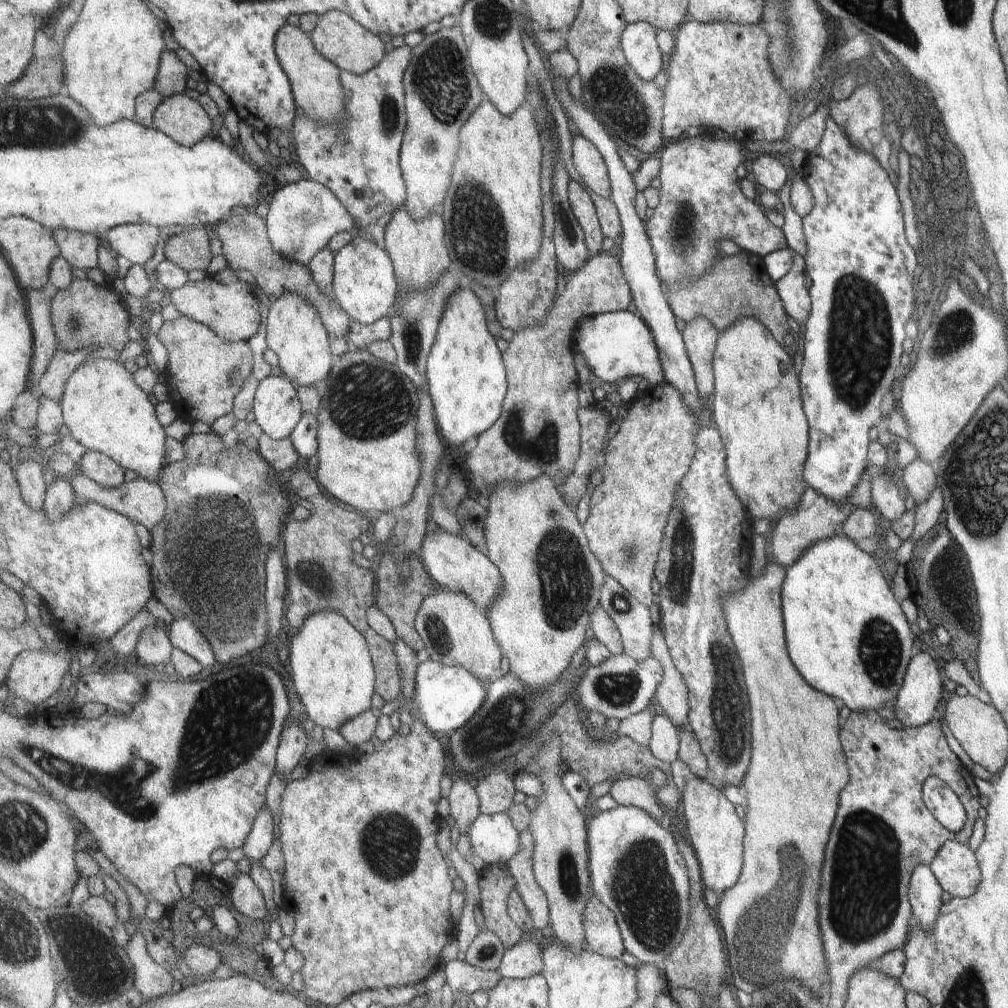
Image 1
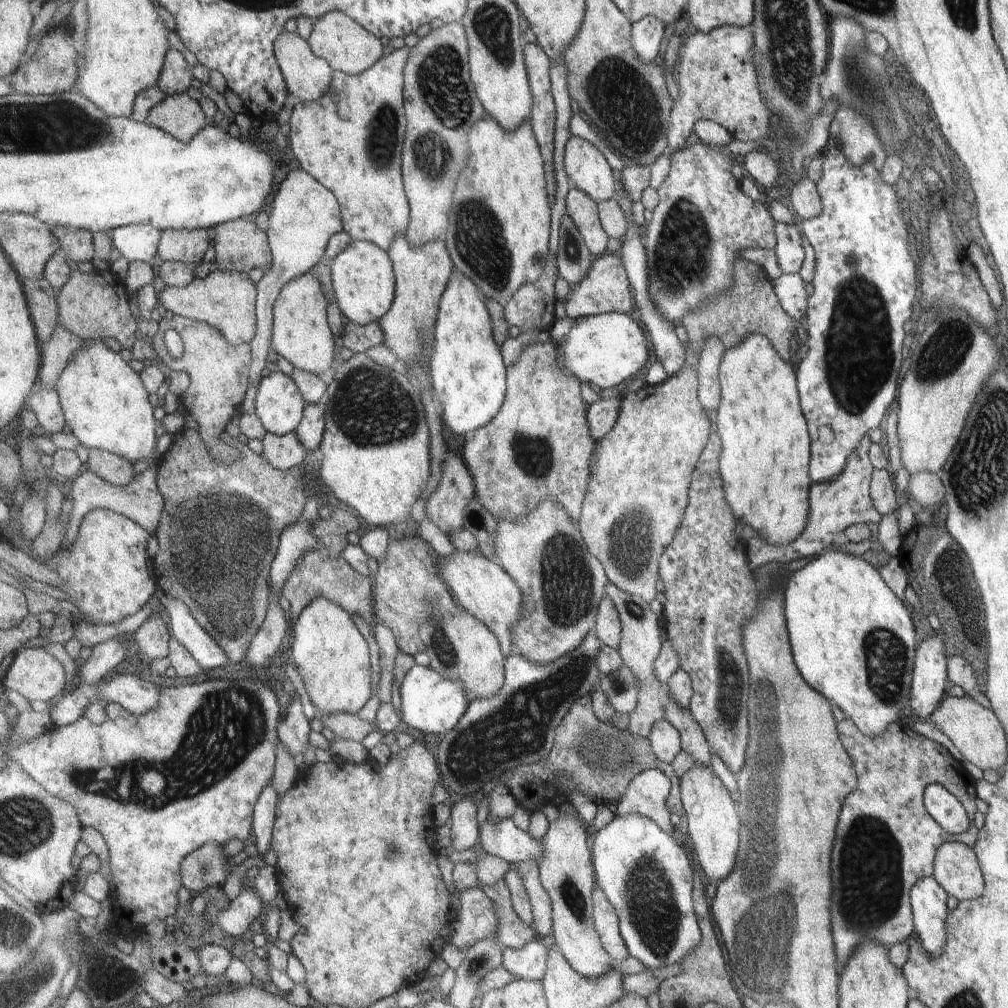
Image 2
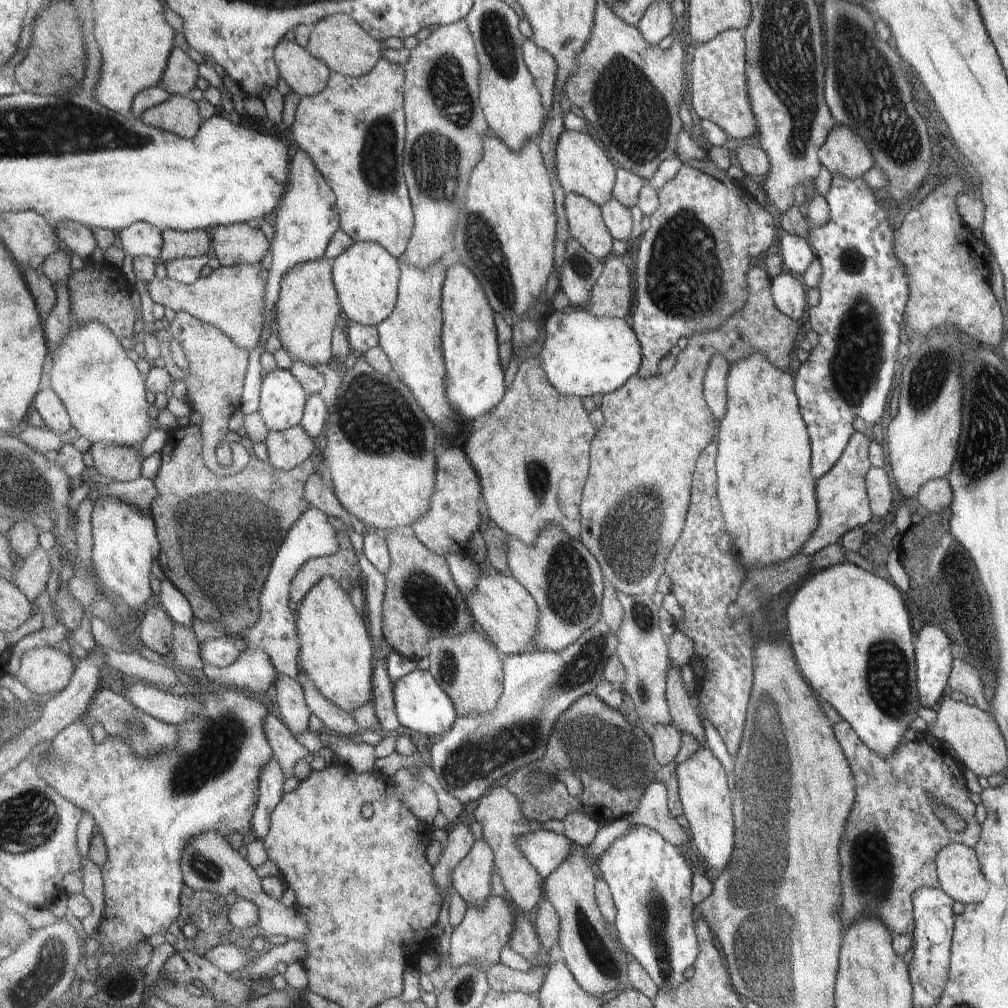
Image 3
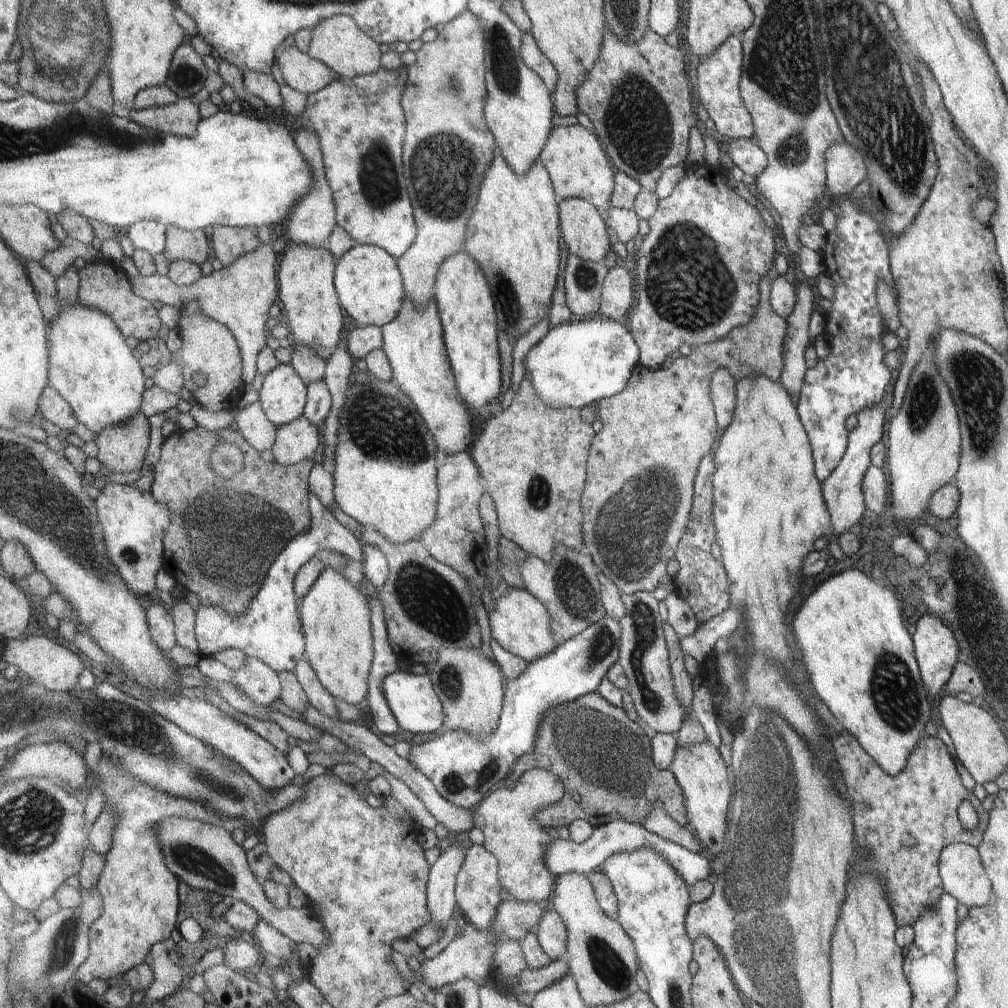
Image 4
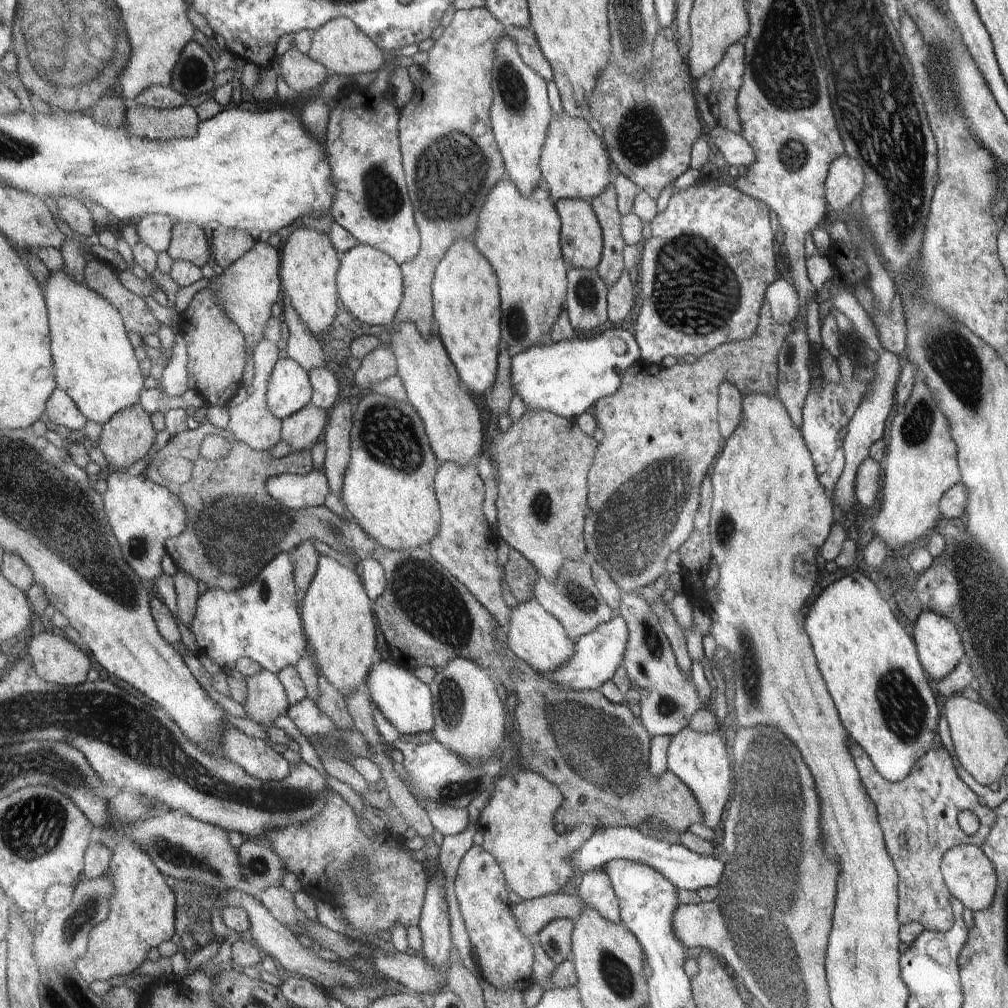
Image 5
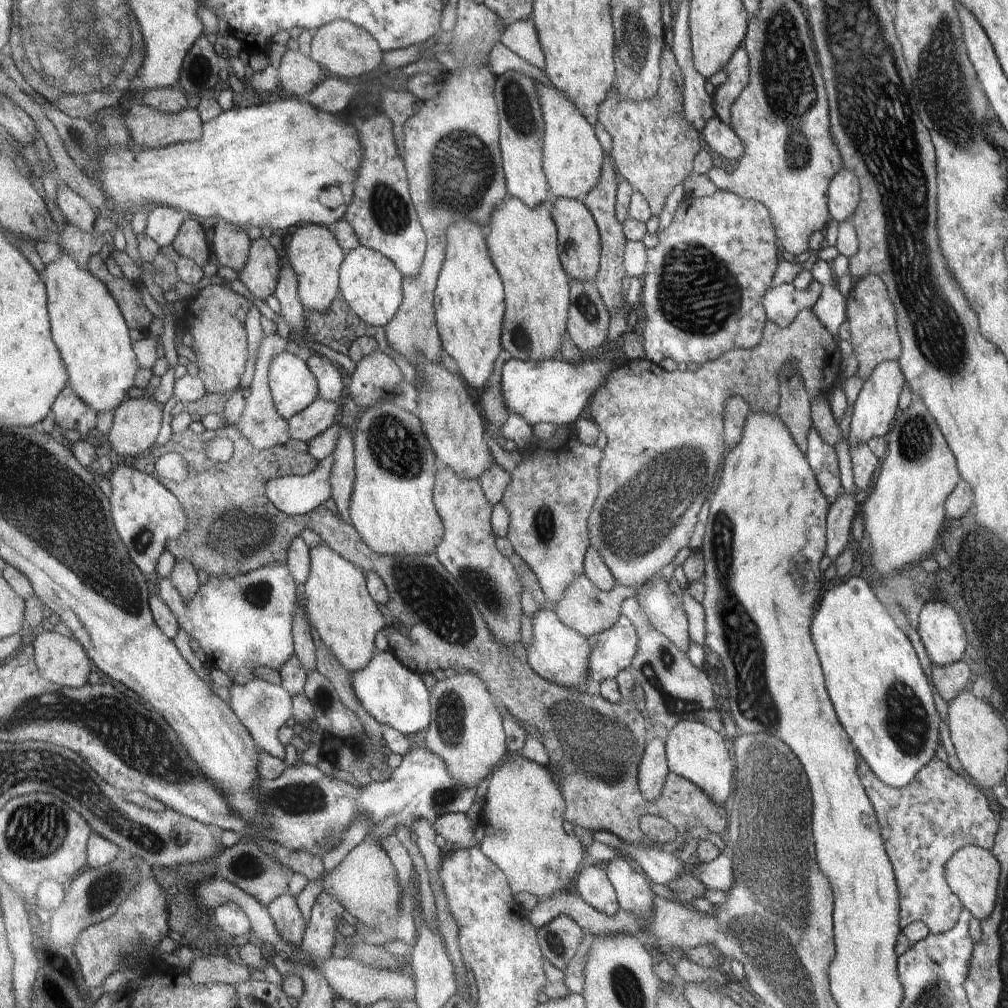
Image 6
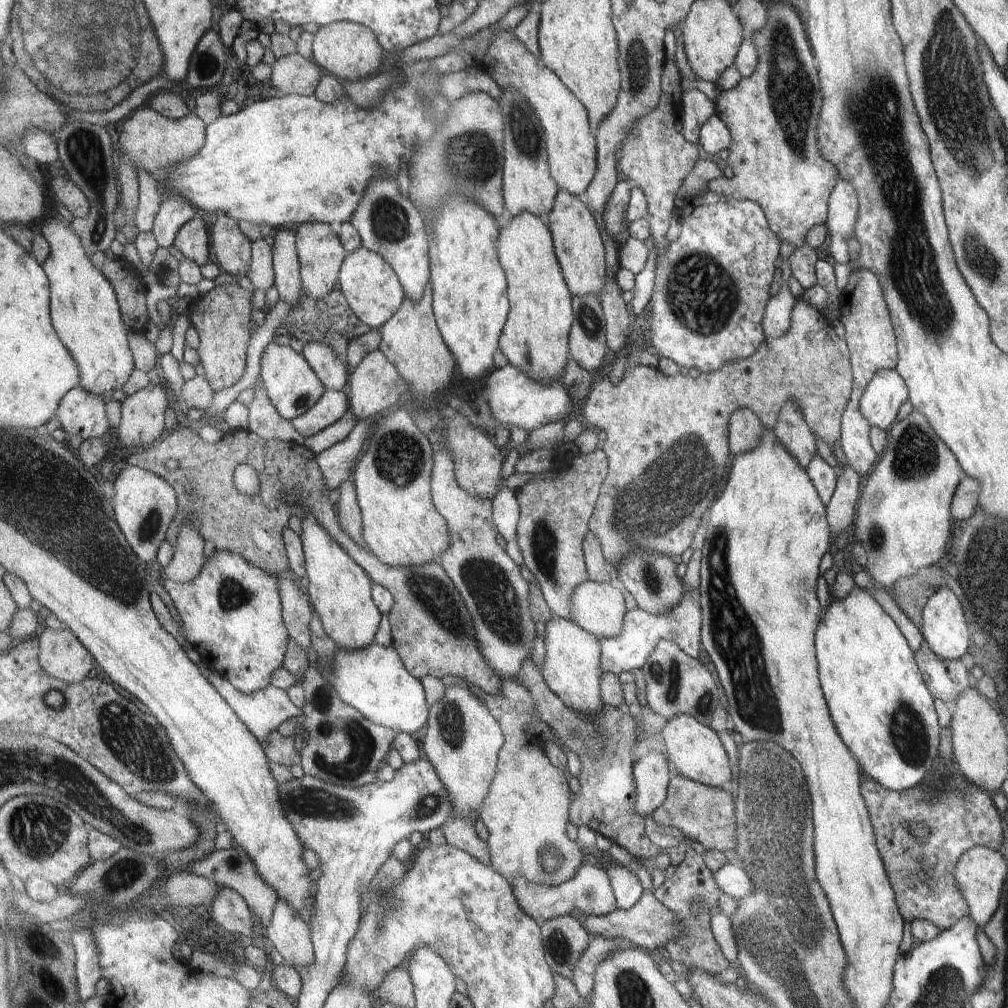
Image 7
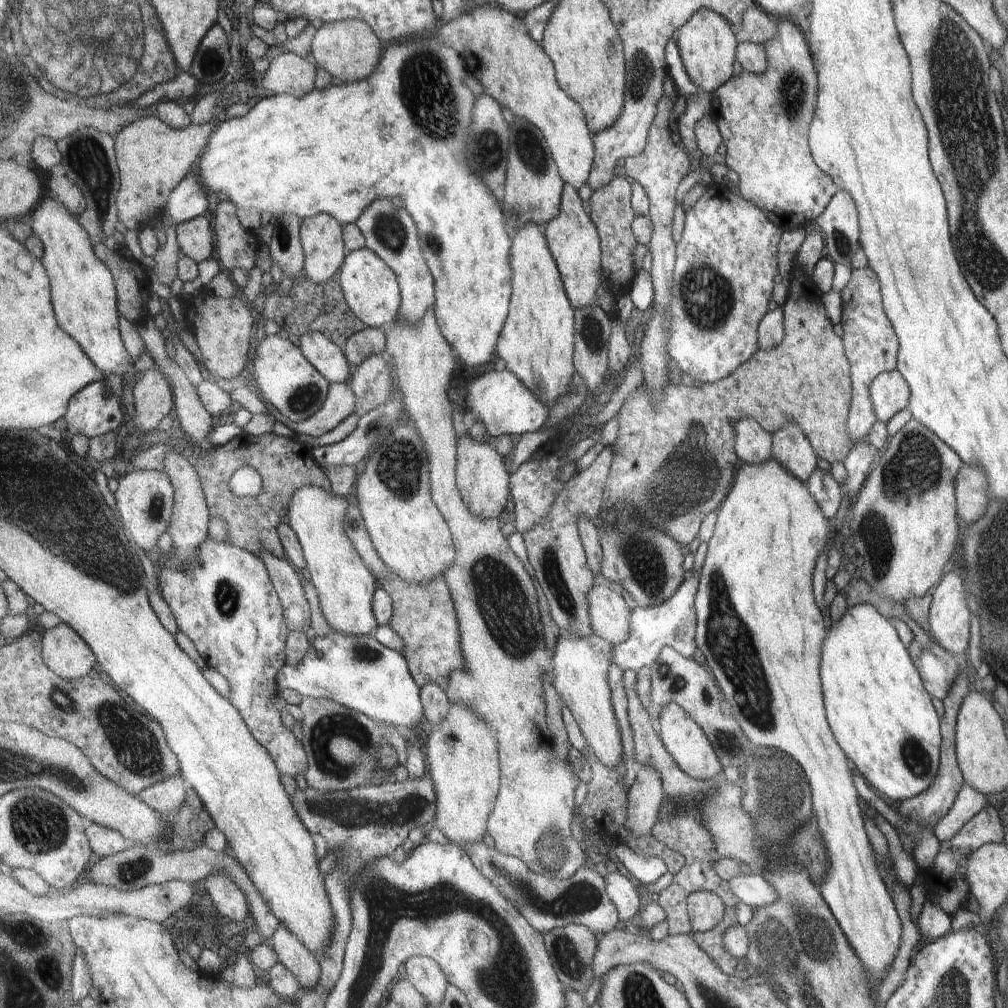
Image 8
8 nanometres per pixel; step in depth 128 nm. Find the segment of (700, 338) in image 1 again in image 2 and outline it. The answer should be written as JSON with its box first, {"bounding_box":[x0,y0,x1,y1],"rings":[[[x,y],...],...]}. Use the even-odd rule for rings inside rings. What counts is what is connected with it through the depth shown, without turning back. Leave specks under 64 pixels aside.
{"bounding_box":[697,338,724,412],"rings":[[[708,338],[702,345],[700,364],[697,365],[700,378],[699,396],[705,410],[714,412],[720,404],[719,366],[724,356],[724,345],[716,338]]]}

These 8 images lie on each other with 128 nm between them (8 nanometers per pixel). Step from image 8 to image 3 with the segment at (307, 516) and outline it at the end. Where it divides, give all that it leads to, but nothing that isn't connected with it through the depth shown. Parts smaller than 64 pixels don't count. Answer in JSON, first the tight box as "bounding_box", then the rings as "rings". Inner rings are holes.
{"bounding_box":[297,577,374,713],"rings":[[[331,577],[323,578],[297,608],[300,668],[315,682],[319,692],[347,713],[372,702],[374,643],[365,616],[357,612],[349,594]]]}

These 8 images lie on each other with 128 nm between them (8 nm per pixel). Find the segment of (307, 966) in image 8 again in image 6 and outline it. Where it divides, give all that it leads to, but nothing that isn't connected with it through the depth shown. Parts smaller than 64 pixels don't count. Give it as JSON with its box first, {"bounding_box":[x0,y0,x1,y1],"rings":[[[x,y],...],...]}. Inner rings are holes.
{"bounding_box":[267,893,307,947],"rings":[[[290,893],[281,895],[267,909],[271,913],[281,936],[288,943],[299,947],[304,941],[307,923],[303,913],[299,910],[296,897]]]}

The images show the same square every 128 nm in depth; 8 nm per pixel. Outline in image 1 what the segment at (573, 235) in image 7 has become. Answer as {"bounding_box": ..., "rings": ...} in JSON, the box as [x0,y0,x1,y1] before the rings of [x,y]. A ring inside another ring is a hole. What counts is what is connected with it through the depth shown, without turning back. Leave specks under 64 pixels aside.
{"bounding_box":[570,182,605,256],"rings":[[[570,182],[570,202],[573,202],[573,213],[585,234],[585,242],[591,256],[602,253],[605,236],[600,226],[596,204],[592,192],[581,182]]]}

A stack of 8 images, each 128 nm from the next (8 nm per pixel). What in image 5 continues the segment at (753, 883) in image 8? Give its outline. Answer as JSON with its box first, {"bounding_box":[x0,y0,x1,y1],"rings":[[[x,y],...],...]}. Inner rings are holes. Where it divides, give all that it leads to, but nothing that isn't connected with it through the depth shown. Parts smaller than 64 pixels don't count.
{"bounding_box":[574,827,724,891],"rings":[[[617,827],[596,831],[574,857],[576,870],[586,872],[601,869],[609,861],[627,859],[649,865],[668,878],[678,889],[690,891],[701,890],[701,887],[715,887],[719,882],[724,862],[713,857],[704,857],[682,843],[669,844],[651,833],[641,832],[633,827]]]}

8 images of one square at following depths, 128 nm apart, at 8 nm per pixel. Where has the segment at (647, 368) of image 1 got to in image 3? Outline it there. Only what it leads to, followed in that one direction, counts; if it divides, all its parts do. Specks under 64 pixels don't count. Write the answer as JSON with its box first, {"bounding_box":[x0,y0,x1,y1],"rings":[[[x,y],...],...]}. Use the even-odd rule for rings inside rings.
{"bounding_box":[535,308,642,398],"rings":[[[569,308],[555,311],[544,330],[546,339],[535,356],[541,358],[549,383],[560,394],[579,398],[605,395],[619,390],[639,373],[642,347],[629,318],[596,317],[586,308]]]}

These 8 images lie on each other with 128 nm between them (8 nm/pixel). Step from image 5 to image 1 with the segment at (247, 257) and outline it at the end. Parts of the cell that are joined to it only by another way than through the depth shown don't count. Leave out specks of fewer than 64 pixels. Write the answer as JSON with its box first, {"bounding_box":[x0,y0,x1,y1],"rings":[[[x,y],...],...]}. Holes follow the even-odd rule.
{"bounding_box":[171,267,261,342],"rings":[[[227,267],[214,275],[206,275],[199,282],[171,291],[171,302],[181,315],[206,325],[227,342],[247,342],[261,326],[260,300],[251,285],[241,282]]]}

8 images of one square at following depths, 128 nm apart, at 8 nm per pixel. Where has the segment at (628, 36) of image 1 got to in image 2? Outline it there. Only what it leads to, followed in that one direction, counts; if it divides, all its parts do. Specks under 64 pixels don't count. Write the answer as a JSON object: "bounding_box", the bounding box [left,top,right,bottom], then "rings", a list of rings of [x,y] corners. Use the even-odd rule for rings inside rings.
{"bounding_box":[632,15,665,63],"rings":[[[647,15],[636,23],[632,23],[632,45],[646,63],[653,62],[663,44],[665,36],[665,25],[656,16]]]}

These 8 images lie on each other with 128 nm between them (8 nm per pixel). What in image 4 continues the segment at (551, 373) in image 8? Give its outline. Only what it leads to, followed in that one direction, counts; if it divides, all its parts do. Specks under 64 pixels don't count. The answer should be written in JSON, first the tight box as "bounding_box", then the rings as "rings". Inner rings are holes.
{"bounding_box":[465,153,562,347],"rings":[[[497,153],[481,186],[481,206],[477,206],[475,214],[468,222],[465,251],[475,258],[486,274],[492,288],[493,302],[496,304],[499,329],[509,334],[513,347],[521,336],[525,336],[547,316],[552,307],[562,272],[559,201],[549,171],[540,160],[533,165],[529,174],[520,177],[515,174],[507,159]]]}

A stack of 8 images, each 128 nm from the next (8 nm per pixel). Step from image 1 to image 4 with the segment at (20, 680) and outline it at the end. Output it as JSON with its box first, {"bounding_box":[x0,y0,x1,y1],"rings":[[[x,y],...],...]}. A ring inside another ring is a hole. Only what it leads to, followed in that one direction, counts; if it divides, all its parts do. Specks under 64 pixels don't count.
{"bounding_box":[3,636,90,692],"rings":[[[26,636],[21,639],[6,640],[3,662],[15,664],[33,681],[41,683],[47,690],[57,692],[73,691],[77,688],[80,676],[90,665],[76,649],[65,648],[45,636]]]}

